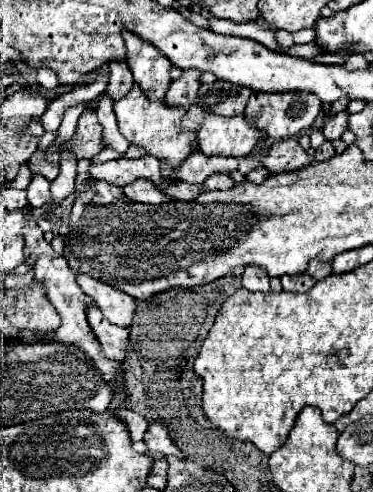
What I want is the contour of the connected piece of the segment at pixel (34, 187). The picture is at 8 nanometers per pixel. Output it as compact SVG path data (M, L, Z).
M34 175L26 191L28 191L28 203L32 207L42 207L42 205L52 201L50 181L42 175Z

